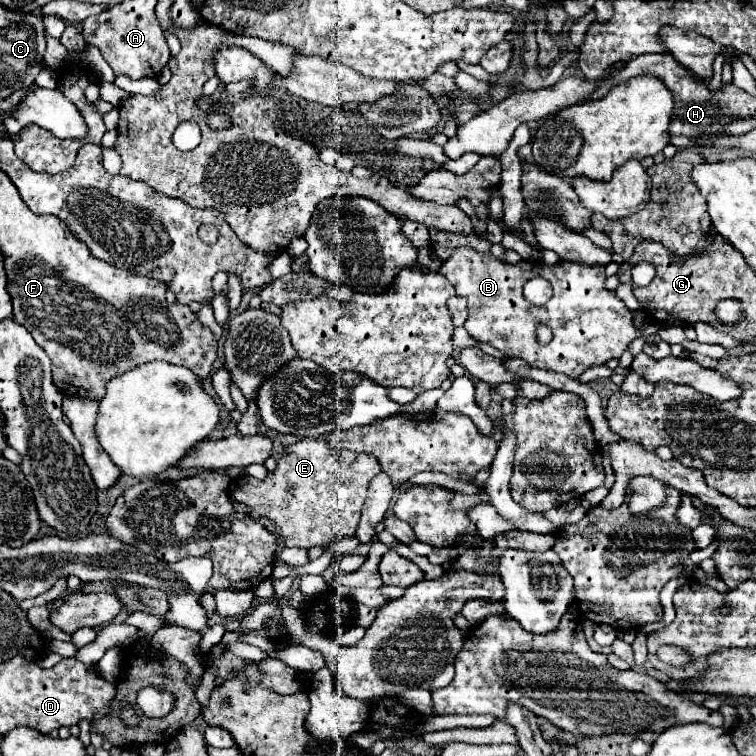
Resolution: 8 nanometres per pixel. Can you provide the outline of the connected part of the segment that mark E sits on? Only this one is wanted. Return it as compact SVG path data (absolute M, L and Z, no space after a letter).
M323 437L301 439L287 445L277 457L275 471L263 481L241 475L231 481L231 501L249 507L249 517L267 517L277 527L285 547L323 547L341 537L353 537L359 525L361 507L369 489L369 481L381 471L373 455L353 451L333 451Z

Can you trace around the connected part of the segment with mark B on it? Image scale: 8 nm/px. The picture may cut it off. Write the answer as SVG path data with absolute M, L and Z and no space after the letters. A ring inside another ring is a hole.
M459 247L441 265L439 273L453 283L459 297L469 299L467 333L511 357L527 361L533 368L565 373L567 377L577 379L589 367L621 357L627 345L641 335L633 325L631 311L615 293L603 287L607 279L605 267L587 267L571 261L559 261L551 267L535 261L507 265L491 253ZM537 275L549 279L553 285L553 297L541 307L531 305L523 297L523 285ZM539 323L551 329L552 339L547 345L537 341Z

